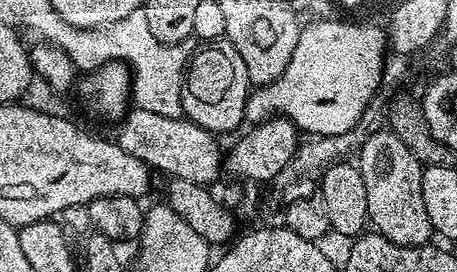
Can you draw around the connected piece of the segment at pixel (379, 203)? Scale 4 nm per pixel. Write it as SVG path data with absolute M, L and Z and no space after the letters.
M393 129L378 130L363 140L356 165L368 188L369 225L392 244L427 245L436 231L432 220L428 220L428 208L424 208L423 159L415 156Z

